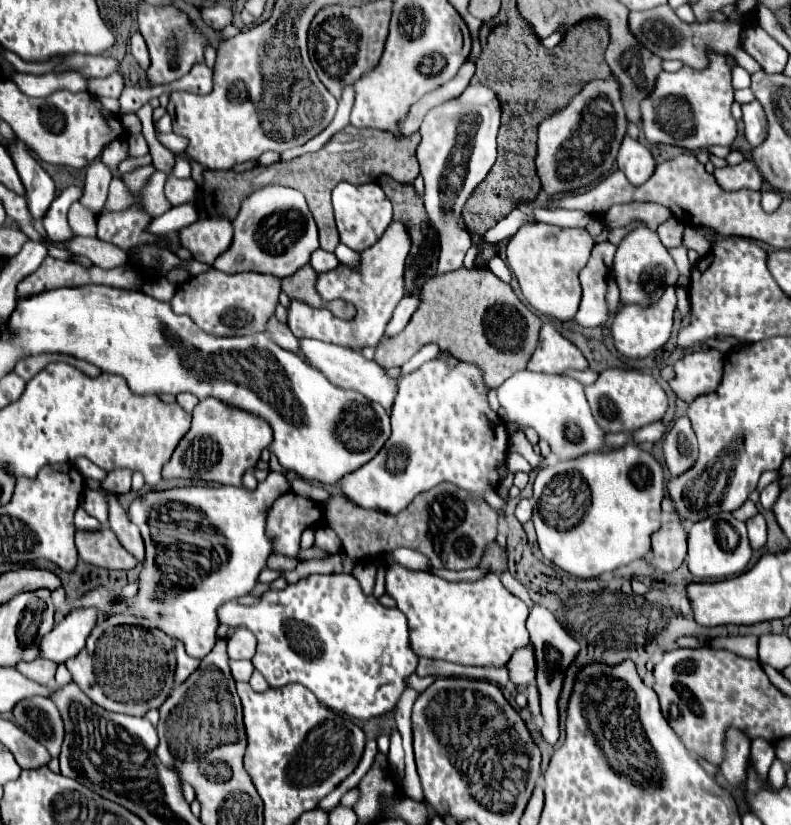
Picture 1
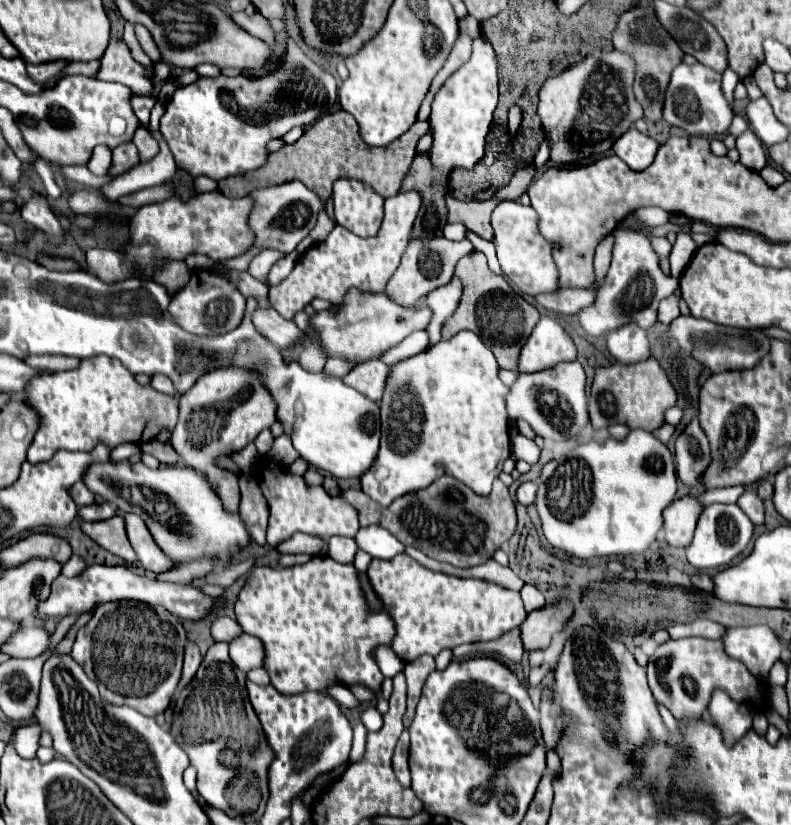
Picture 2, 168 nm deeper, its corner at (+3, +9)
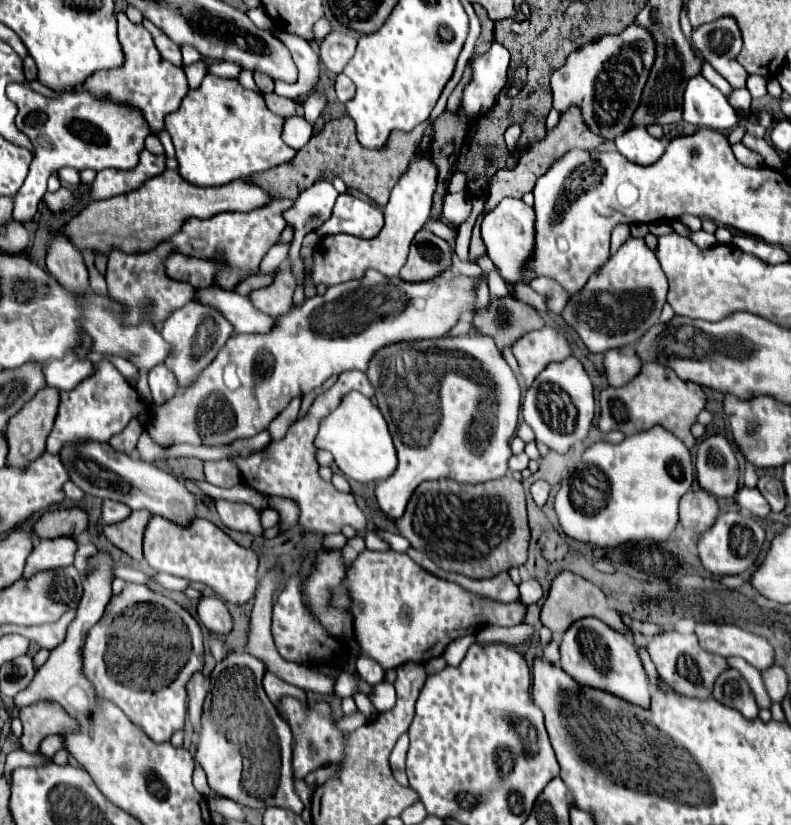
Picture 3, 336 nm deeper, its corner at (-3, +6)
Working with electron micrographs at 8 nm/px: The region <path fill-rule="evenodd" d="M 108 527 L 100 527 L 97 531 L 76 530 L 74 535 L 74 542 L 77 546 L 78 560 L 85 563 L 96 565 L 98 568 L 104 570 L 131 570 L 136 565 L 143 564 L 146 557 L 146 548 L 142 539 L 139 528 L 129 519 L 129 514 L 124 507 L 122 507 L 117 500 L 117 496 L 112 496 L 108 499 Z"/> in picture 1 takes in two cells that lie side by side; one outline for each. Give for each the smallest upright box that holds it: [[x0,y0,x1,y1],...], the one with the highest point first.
[[108,496,146,564],[74,527,137,570]]

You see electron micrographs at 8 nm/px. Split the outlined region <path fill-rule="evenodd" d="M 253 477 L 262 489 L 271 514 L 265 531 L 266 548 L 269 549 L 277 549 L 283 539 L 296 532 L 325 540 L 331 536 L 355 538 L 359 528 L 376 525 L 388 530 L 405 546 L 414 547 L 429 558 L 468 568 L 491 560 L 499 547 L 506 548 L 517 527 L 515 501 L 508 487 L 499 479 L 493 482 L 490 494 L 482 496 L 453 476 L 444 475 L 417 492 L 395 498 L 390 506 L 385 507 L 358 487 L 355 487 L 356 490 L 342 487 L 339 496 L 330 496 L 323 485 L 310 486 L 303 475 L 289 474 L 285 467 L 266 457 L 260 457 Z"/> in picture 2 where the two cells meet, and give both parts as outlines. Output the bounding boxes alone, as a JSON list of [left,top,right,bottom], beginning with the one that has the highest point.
[[253,457,361,549],[339,475,517,568]]

